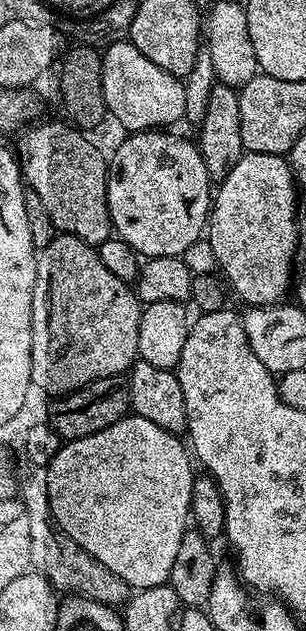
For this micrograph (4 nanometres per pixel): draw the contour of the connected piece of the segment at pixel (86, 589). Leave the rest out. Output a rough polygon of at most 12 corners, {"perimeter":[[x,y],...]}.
{"perimeter":[[45,476],[18,495],[31,570],[57,592],[113,609],[130,588],[56,526]]}

